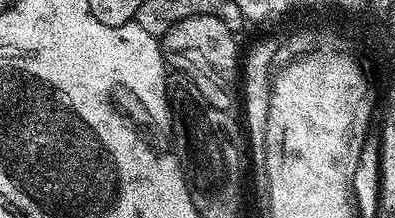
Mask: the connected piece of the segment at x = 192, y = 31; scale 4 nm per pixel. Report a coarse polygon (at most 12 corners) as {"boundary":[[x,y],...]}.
{"boundary":[[194,16],[161,38],[166,63],[213,106],[241,96],[241,50],[221,18]]}

